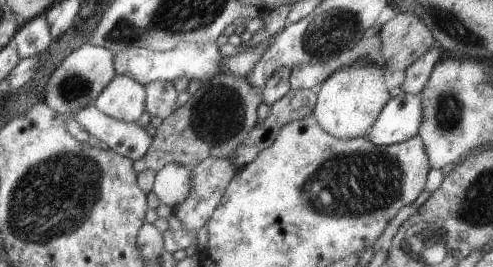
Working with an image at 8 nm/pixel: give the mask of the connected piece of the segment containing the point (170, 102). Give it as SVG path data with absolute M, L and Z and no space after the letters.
M152 81L146 86L145 111L150 117L169 117L178 108L179 92L173 82L170 81Z

